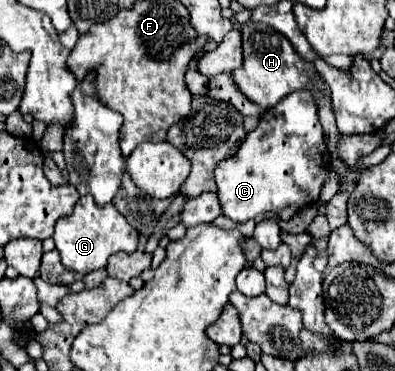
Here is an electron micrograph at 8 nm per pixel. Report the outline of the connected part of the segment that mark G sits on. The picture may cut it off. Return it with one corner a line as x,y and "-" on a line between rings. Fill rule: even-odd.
90,195
80,197
72,215
58,219
52,237
62,257
62,265
80,275
88,275
96,269
104,269
110,255
118,251
134,253
138,245
138,235
134,233
130,223
116,211
116,207
110,203
106,205
106,209
98,209
98,205
94,205
94,199

